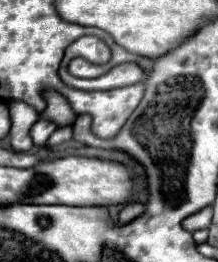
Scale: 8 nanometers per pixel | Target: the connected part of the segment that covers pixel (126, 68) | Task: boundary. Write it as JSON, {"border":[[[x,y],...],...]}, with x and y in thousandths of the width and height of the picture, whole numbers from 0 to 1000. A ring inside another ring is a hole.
{"border":[[[326,176],[298,198],[298,221],[289,221],[280,260],[271,260],[271,290],[298,321],[317,321],[335,336],[362,336],[362,344],[482,344],[500,328],[592,328],[592,321],[619,321],[619,313],[665,298],[665,275],[628,244],[564,237],[564,244],[518,252],[491,282],[472,282],[454,298],[381,305],[381,298],[344,298],[307,275],[307,237],[317,229],[326,229]]]}

